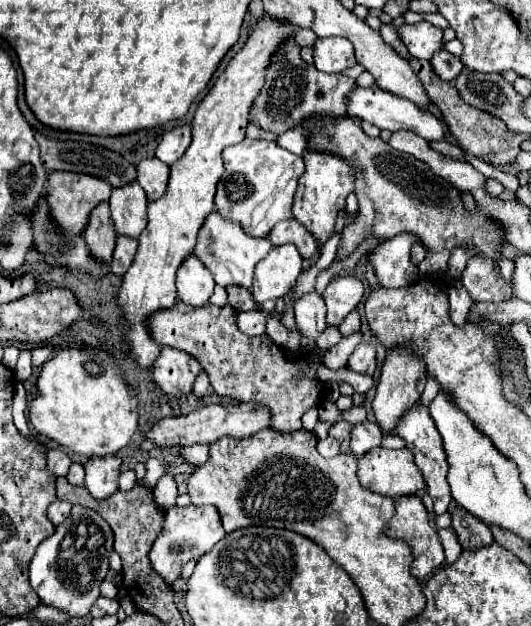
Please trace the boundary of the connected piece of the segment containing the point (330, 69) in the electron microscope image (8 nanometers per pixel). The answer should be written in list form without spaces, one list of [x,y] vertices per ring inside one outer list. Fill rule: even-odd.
[[[316,38],[314,44],[314,66],[326,74],[338,74],[356,64],[354,46],[346,38]]]

